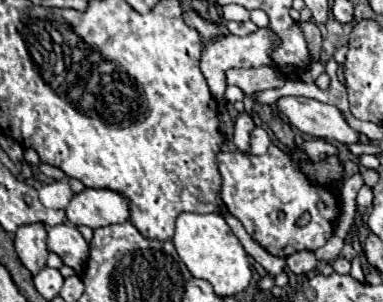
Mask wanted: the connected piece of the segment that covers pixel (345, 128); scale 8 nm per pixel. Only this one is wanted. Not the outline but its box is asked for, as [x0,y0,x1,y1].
[277,96,359,144]

